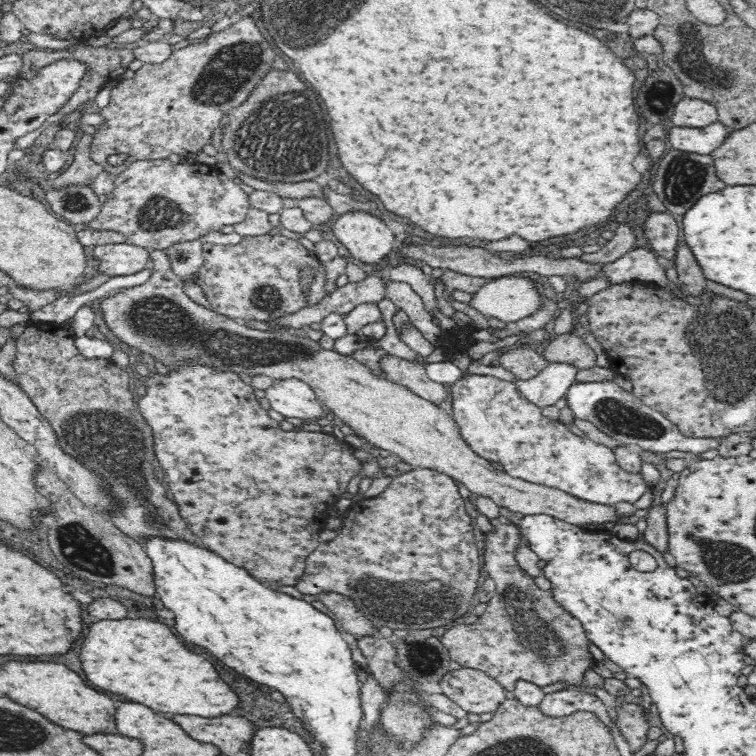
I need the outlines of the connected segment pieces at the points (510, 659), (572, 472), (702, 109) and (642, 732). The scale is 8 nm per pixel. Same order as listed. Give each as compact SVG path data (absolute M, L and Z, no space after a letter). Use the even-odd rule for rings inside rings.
M503 515L488 518L493 526L491 531L482 532L484 535L484 573L495 583L495 594L487 603L487 608L482 616L478 617L474 624L458 624L446 630L440 636L440 643L446 648L450 659L460 664L461 667L476 669L485 672L496 682L499 682L505 690L513 691L519 680L533 682L538 686L548 686L554 682L577 683L582 679L584 670L593 665L593 657L590 655L585 631L581 622L572 617L562 605L554 600L552 590L542 591L536 585L534 577L526 574L518 561L516 561L516 549L522 545L528 545L527 538L521 533L521 528Z
M453 351L449 361L462 370L462 378L458 378L447 388L452 398L452 416L458 425L462 439L479 457L491 463L498 462L503 466L503 470L514 478L558 488L576 498L596 504L608 506L615 505L617 502L634 504L647 490L652 489L642 473L624 470L617 463L611 448L589 440L585 436L573 434L570 428L560 421L551 420L542 415L541 408L526 400L514 383L469 372L467 368L472 366L473 361L464 351Z
M687 97L676 104L671 120L675 126L690 128L704 128L719 121L717 108L712 103Z
M634 703L625 704L618 714L616 726L628 741L633 752L640 750L646 744L646 732L648 732L648 719L644 715L640 705Z

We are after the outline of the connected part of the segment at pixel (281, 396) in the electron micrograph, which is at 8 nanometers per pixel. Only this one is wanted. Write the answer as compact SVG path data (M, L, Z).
M298 378L275 380L270 388L266 388L265 397L271 408L290 418L304 418L305 421L320 419L321 401L307 382Z

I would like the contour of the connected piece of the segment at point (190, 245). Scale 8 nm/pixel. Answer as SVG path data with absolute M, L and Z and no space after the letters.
M196 239L188 242L178 242L164 248L171 269L184 281L198 272L204 264L201 242Z

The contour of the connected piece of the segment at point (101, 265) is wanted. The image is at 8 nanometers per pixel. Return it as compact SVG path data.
M128 243L94 245L92 254L98 260L97 272L110 277L130 276L151 265L148 250Z

